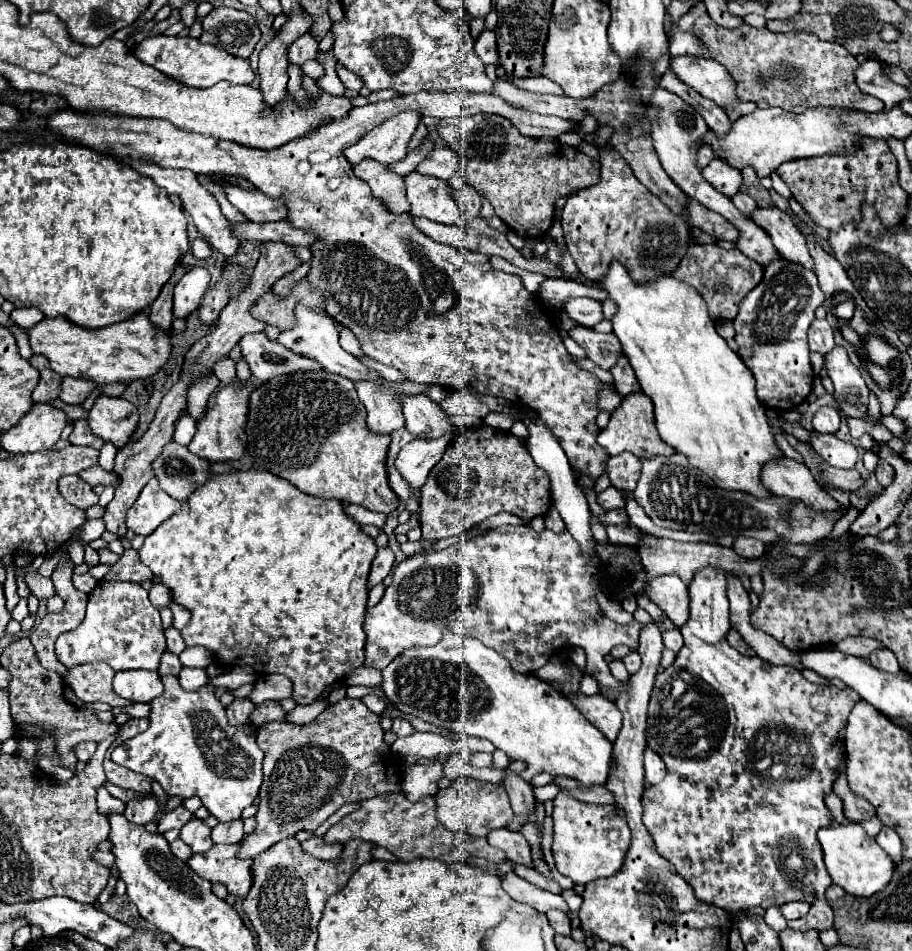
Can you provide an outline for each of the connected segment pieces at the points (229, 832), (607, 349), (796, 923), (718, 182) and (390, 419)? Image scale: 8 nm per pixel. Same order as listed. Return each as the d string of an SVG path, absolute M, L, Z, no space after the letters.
M242 820L234 822L220 822L216 828L212 828L212 840L214 844L236 844L244 838L244 828Z
M582 326L570 330L570 338L574 338L586 350L588 358L604 370L610 370L616 364L620 350L622 350L622 346L614 334L598 334L598 332L594 332L590 328L582 328Z
M816 900L816 902L812 902L812 908L804 918L792 920L792 922L788 922L788 926L792 930L800 930L800 932L806 932L806 930L816 930L816 932L830 930L832 928L832 908L828 906L826 900Z
M712 158L710 164L702 170L702 176L712 188L722 192L724 196L734 196L740 190L740 184L742 184L740 172L736 168L730 168L720 158Z
M356 382L358 398L366 406L366 426L374 434L392 434L398 428L404 428L404 414L400 412L398 404L398 392L404 394L424 394L428 386L414 384L414 382L402 382L392 384L386 382L386 390L378 390L374 382Z

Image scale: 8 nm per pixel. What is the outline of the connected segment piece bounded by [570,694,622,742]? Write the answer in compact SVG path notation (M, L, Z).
M572 694L570 700L578 706L578 710L610 740L614 742L618 732L620 732L620 724L622 724L622 716L620 710L616 708L614 702L606 700L604 696L596 694L596 696L578 696Z

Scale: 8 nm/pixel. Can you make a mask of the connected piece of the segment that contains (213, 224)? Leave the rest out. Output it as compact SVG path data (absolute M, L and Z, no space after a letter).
M122 160L128 166L132 166L136 172L142 172L142 176L154 180L160 188L164 188L170 194L176 194L182 200L184 210L194 218L196 228L204 234L204 238L210 242L210 246L214 246L218 252L222 252L224 256L232 256L240 250L240 242L232 236L230 230L230 222L224 218L224 214L220 212L220 206L216 202L216 198L196 182L196 176L192 172L184 172L184 170L164 170L164 168L156 168L156 164L144 164L144 160Z

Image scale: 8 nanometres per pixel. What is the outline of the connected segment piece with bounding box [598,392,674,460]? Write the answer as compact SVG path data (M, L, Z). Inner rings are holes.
M642 392L624 396L624 404L620 404L616 412L612 412L608 426L598 434L598 444L606 448L610 456L616 456L620 452L632 452L640 460L642 458L650 460L652 456L672 456L674 454L674 448L664 444L664 440L658 436L656 424L654 424L654 404Z

